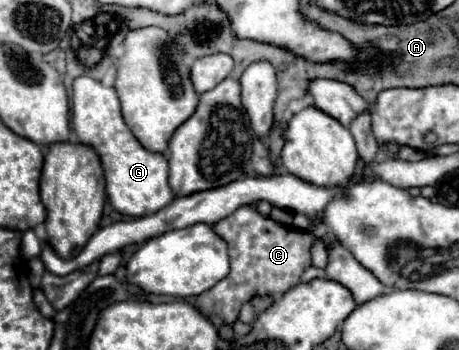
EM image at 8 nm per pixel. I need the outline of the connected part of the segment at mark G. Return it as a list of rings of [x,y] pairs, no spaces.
[[[79,76],[73,82],[73,132],[79,144],[97,152],[105,172],[105,192],[111,206],[125,216],[141,218],[165,208],[175,196],[169,190],[169,166],[163,154],[145,150],[123,122],[119,96],[115,88],[103,86],[99,80]]]

